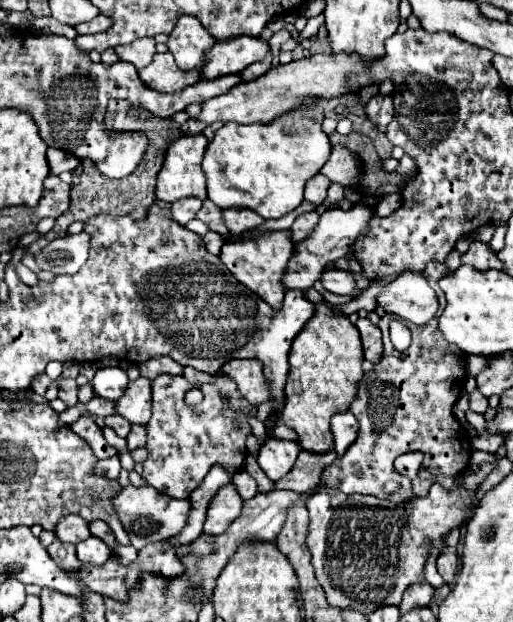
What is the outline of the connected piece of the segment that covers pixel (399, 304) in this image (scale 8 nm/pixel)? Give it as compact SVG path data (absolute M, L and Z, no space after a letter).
M403 272L379 292L377 302L385 312L419 326L427 324L439 308L437 294L423 272Z

